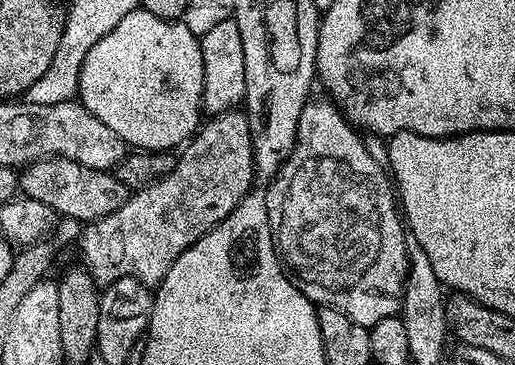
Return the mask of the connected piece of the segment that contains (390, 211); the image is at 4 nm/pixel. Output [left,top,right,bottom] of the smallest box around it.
[266,100,409,328]

